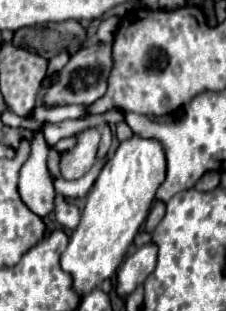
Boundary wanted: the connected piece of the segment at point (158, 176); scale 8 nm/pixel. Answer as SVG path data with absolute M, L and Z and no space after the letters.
M132 134L132 138L120 142L116 152L108 158L96 184L88 192L82 220L76 232L70 236L70 244L60 260L62 268L72 274L74 290L78 294L88 294L92 288L100 286L102 280L110 278L116 272L136 232L144 224L154 202L154 194L164 178L166 156L158 140Z

